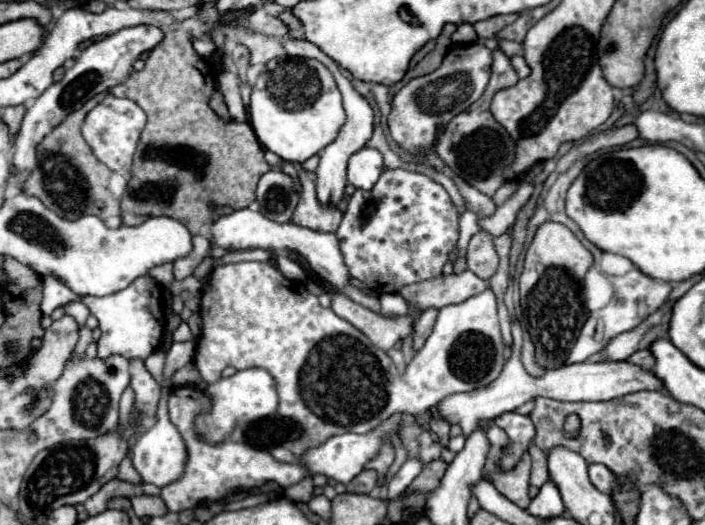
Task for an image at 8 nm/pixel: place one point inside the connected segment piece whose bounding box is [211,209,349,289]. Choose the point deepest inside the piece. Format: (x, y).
(243, 229)

